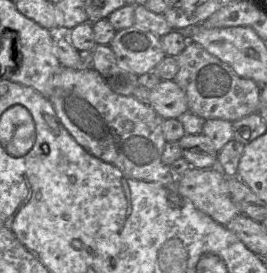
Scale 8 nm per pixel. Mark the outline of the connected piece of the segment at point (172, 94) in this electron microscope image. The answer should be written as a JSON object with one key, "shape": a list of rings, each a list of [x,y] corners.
{"shape":[[[162,80],[150,90],[150,106],[163,118],[178,118],[188,111],[184,91],[174,80]]]}

